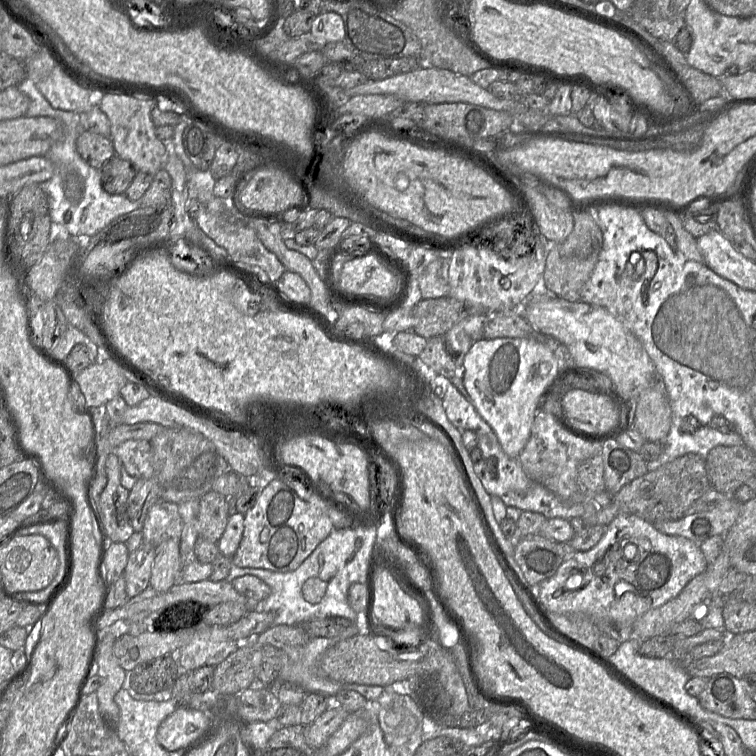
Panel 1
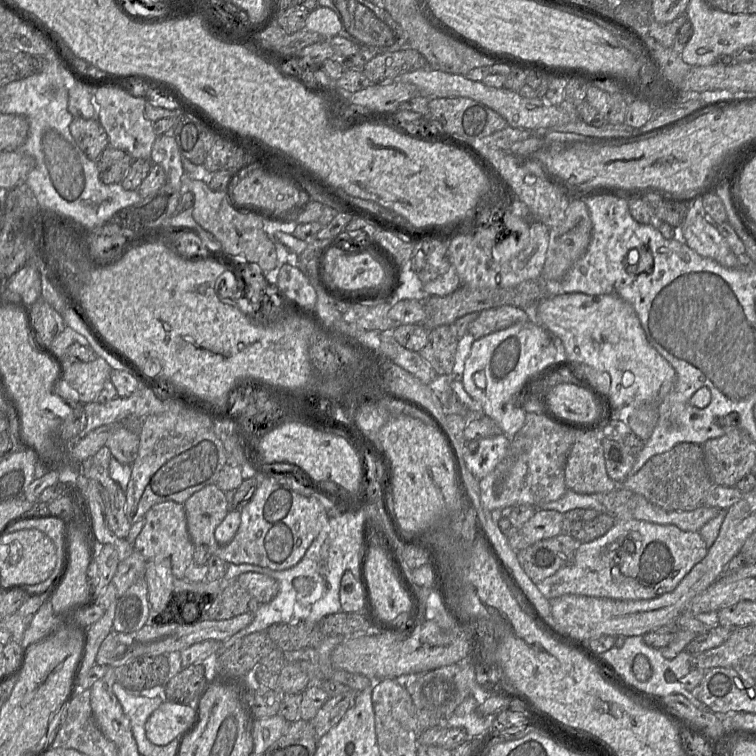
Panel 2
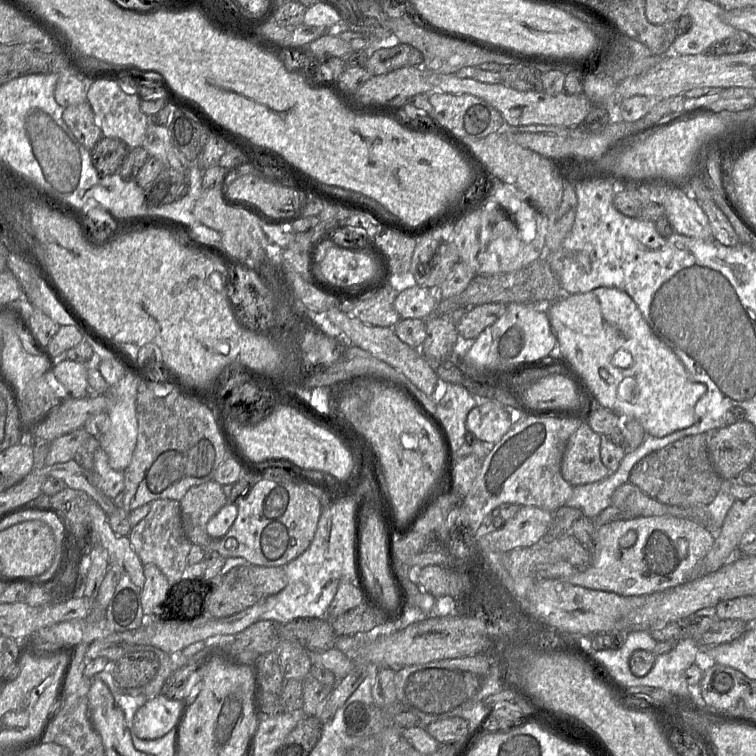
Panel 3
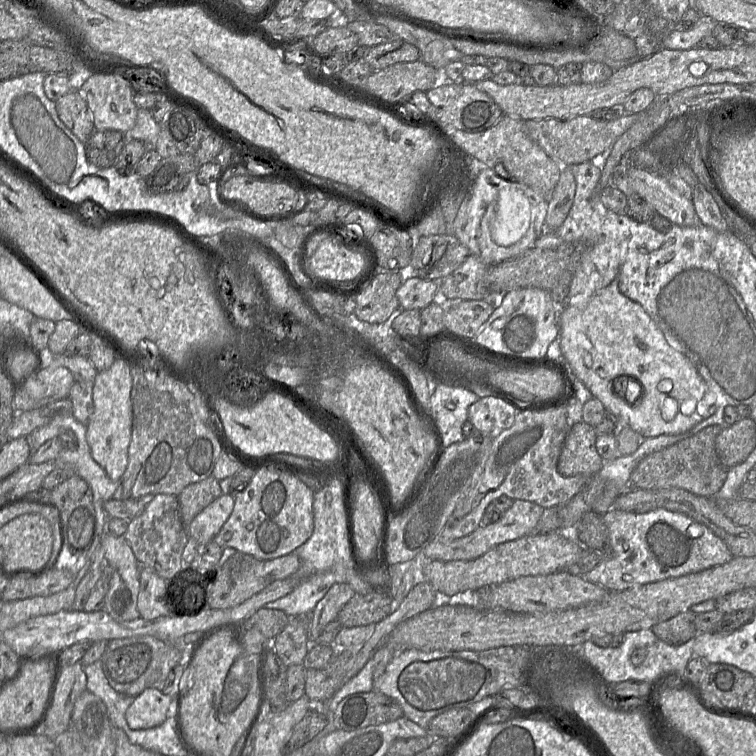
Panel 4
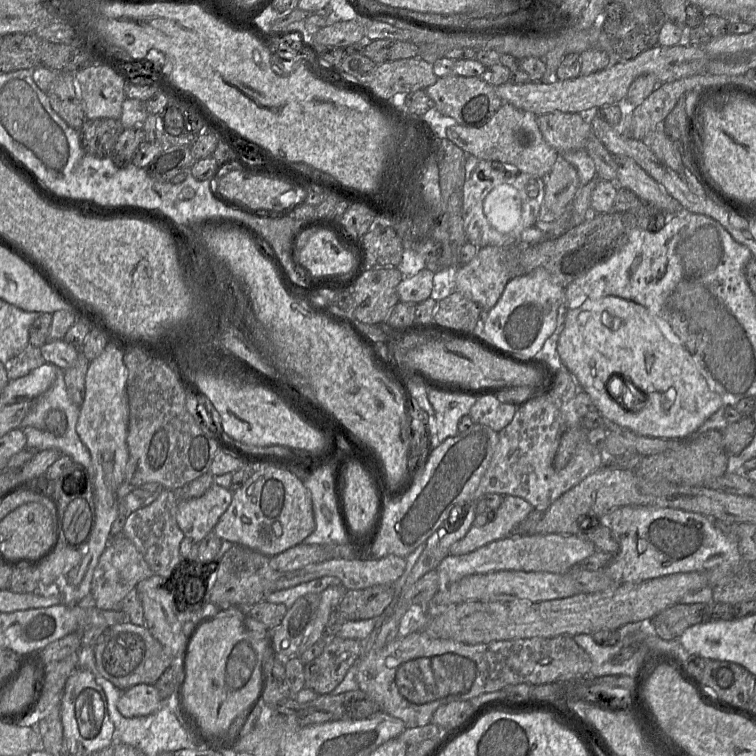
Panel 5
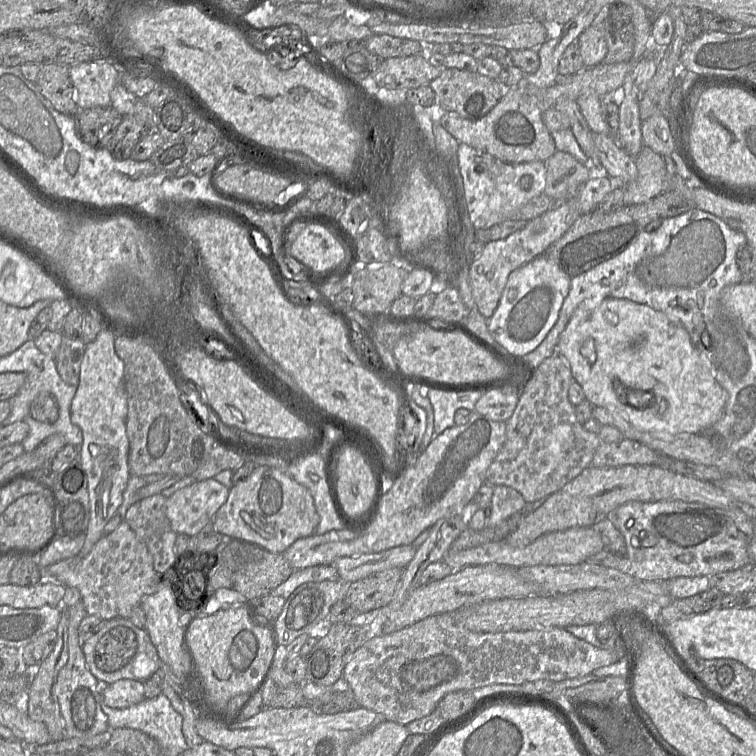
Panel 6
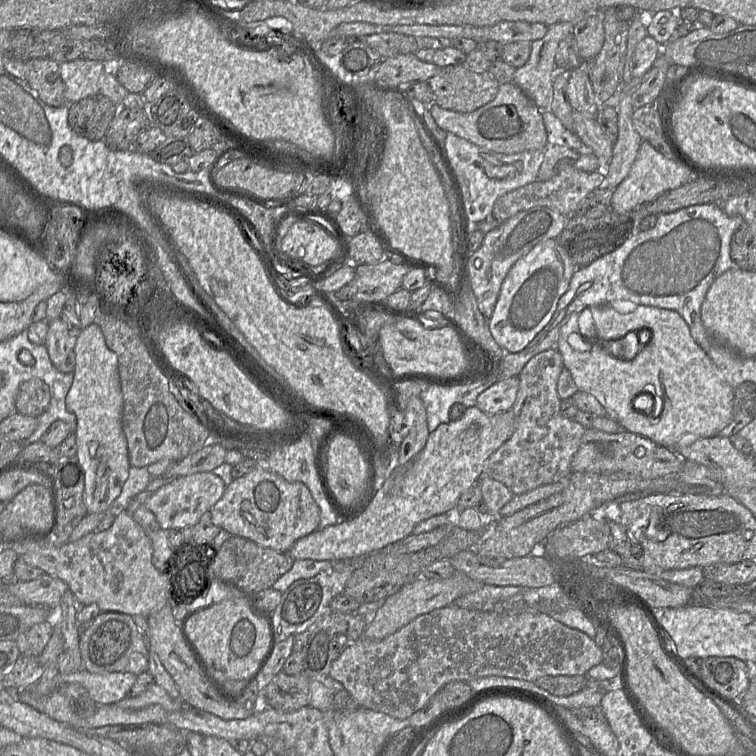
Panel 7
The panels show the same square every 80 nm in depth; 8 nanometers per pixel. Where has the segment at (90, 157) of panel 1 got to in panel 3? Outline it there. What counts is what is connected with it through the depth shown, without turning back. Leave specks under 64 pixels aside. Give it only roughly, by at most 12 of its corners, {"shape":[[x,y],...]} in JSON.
{"shape":[[87,102],[64,108],[72,134],[91,151],[103,137]]}

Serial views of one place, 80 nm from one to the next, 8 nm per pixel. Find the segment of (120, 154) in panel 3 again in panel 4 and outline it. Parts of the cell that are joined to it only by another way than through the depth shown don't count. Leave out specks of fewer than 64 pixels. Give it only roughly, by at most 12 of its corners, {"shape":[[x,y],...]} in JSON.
{"shape":[[94,130],[85,142],[88,161],[114,166],[128,135]]}

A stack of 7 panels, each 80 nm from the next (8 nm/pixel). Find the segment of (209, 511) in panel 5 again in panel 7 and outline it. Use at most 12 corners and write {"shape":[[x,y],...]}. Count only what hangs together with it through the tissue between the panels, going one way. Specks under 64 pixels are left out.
{"shape":[[213,472],[174,478],[146,506],[163,529],[193,527],[222,497]]}

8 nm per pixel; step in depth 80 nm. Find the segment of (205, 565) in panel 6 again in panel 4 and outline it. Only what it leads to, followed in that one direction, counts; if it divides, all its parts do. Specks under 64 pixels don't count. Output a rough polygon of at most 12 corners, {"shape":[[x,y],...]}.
{"shape":[[222,550],[207,573],[189,567],[167,581],[169,614],[196,616],[210,607],[207,588],[237,551]]}

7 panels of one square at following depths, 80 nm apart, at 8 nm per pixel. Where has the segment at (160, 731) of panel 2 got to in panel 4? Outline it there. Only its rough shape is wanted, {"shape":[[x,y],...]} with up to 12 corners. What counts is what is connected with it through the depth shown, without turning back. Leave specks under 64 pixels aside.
{"shape":[[158,689],[135,697],[125,717],[145,730],[175,717],[180,700]]}

